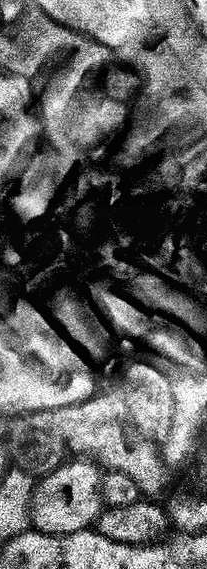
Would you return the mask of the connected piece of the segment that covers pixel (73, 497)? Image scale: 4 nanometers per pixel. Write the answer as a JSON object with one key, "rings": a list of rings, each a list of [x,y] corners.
{"rings":[[[69,459],[59,465],[49,477],[41,477],[32,491],[31,528],[46,535],[87,533],[97,524],[106,508],[104,498],[105,474],[95,461]]]}

